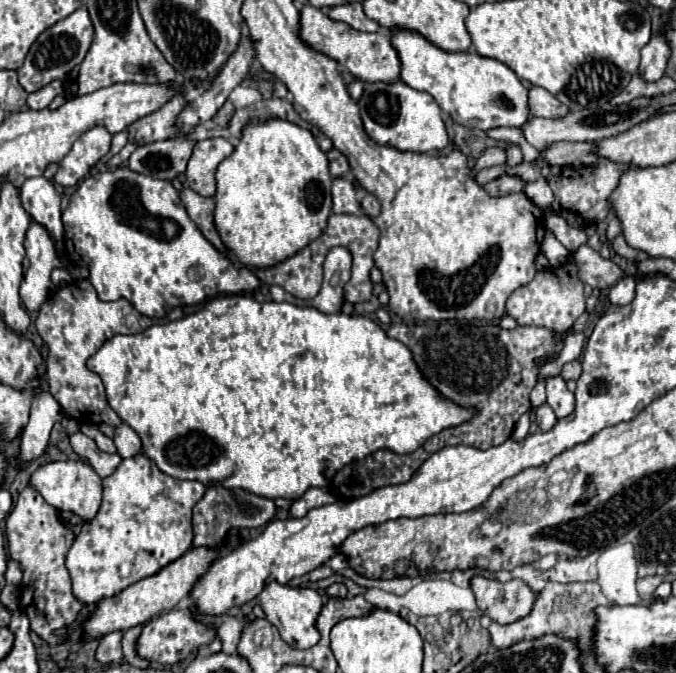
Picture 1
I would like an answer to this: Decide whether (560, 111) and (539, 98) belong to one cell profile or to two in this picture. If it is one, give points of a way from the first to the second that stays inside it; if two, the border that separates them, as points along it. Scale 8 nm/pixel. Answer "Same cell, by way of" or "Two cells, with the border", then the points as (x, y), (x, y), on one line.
Same cell, by way of (548, 106)

